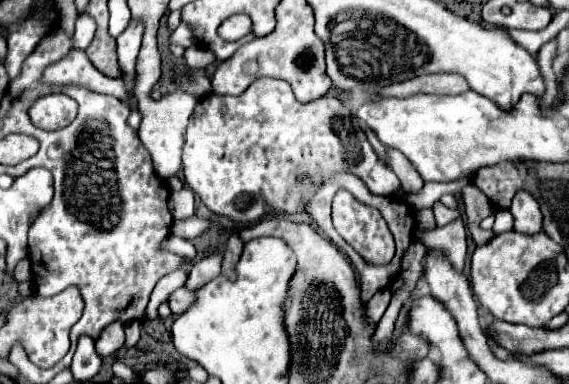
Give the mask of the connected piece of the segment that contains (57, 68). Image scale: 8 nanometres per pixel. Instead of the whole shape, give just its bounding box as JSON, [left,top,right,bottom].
[41,49,127,101]

